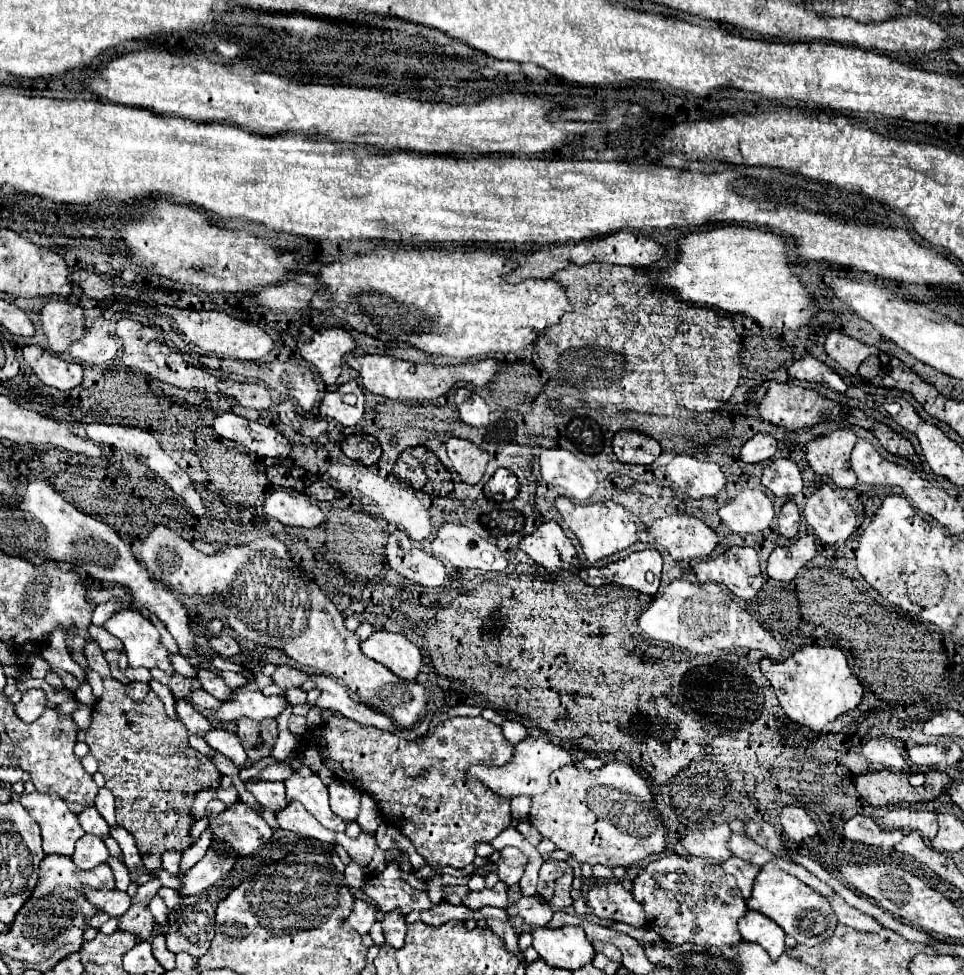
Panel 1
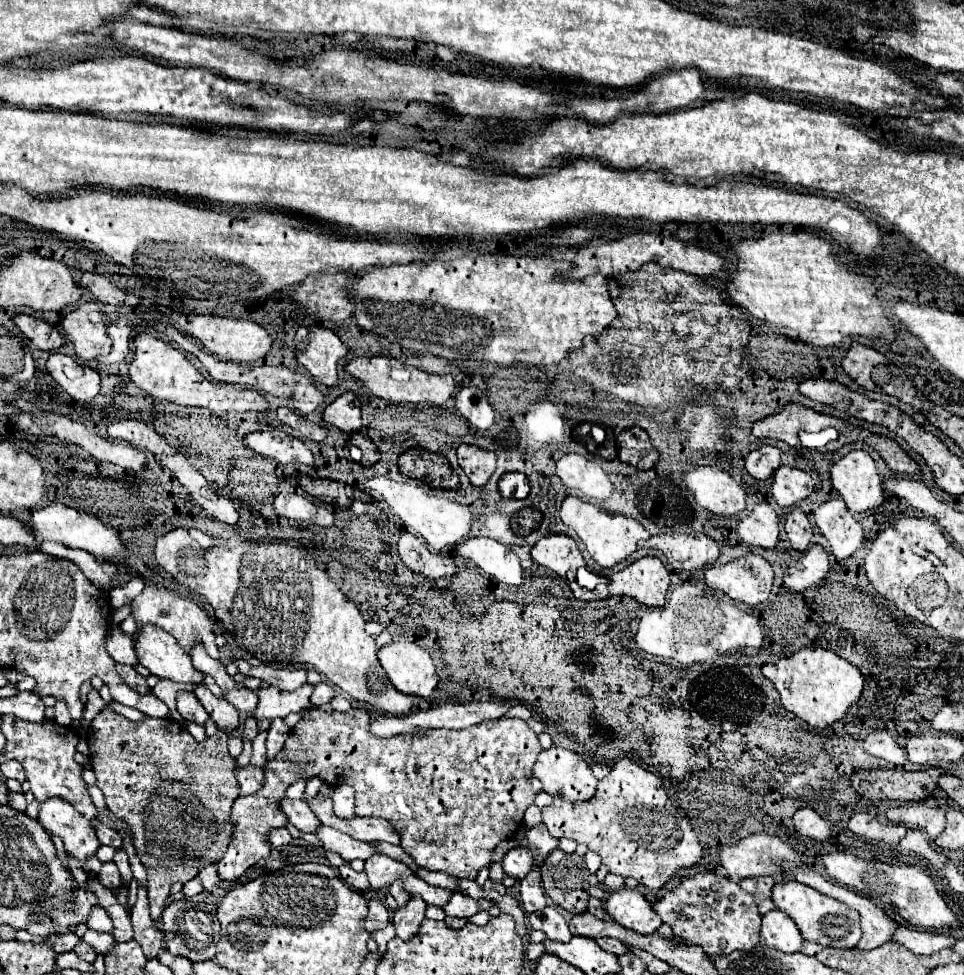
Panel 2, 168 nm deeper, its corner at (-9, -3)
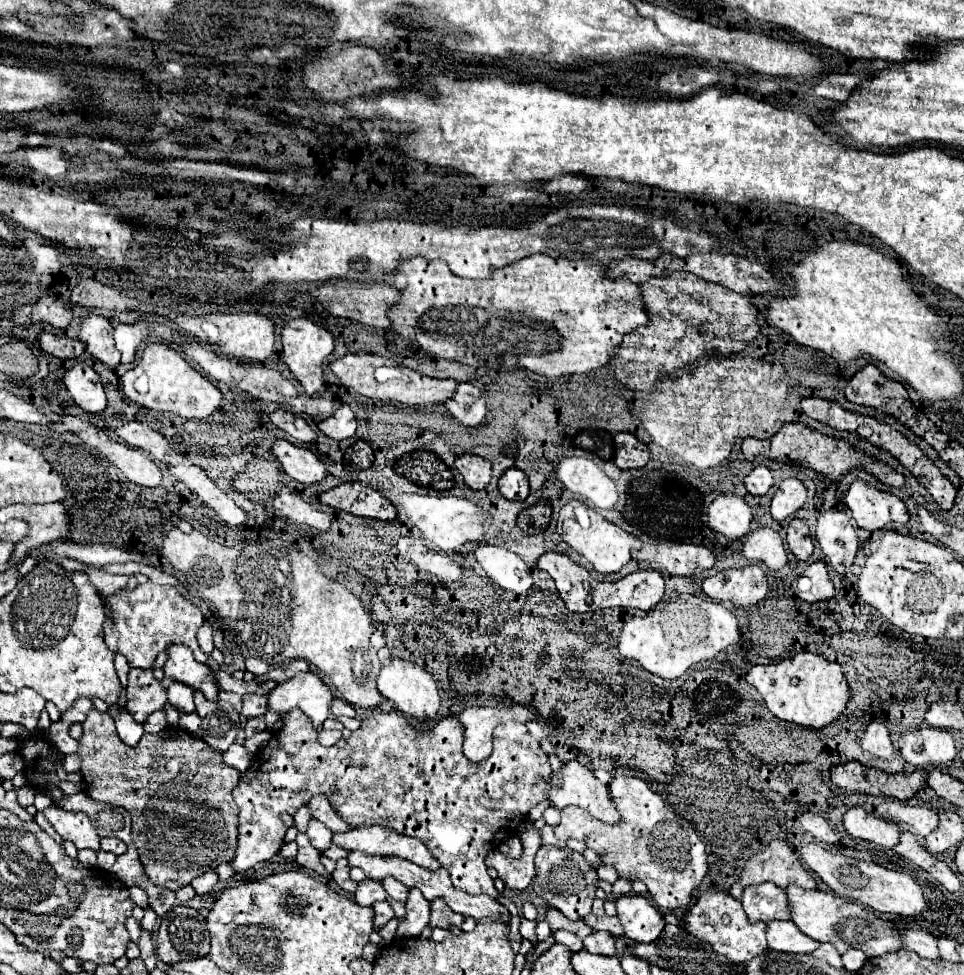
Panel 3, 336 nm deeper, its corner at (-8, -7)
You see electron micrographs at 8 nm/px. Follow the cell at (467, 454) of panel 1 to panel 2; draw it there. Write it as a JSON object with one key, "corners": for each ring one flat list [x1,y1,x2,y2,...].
{"corners":[[464,444,458,448,458,464,474,486,484,486,496,470,496,456,490,450]]}

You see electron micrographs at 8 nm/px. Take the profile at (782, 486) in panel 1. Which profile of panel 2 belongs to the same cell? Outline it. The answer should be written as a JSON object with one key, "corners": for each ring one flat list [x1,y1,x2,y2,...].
{"corners":[[780,466,774,474,772,482,772,498,778,506,794,506,800,500,804,500,808,494,812,494,814,482,810,474,798,468]]}

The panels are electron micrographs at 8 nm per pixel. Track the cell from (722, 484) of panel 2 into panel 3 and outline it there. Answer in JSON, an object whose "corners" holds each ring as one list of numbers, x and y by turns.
{"corners":[[721,494,709,504,709,526,727,536,743,538,749,532,751,508,747,502,735,494]]}

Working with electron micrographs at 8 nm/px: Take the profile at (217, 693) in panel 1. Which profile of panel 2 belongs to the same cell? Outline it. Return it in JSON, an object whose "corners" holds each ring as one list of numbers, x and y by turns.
{"corners":[[234,688,234,690,228,690,226,696,224,696,228,702,232,702,240,714,244,716,250,716,258,704,258,696,254,690,250,688]]}

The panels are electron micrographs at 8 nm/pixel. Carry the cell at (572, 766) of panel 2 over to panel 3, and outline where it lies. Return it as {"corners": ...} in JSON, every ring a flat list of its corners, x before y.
{"corners":[[565,762,559,772,551,774,549,784,547,796,555,808,563,810,567,806,579,806,607,824,619,822,619,812,611,804,609,788,601,784,581,762]]}

